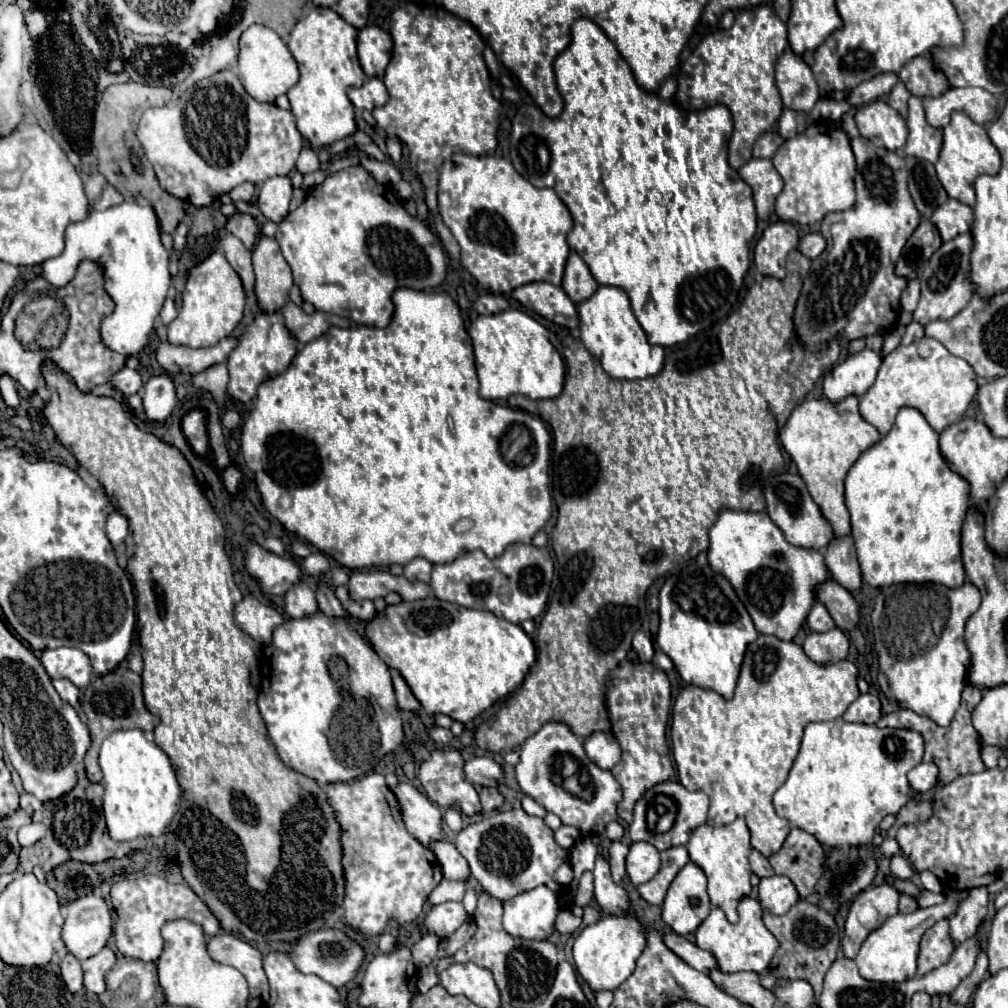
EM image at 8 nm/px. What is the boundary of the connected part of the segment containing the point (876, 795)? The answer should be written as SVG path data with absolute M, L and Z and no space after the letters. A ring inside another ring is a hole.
M837 718L837 720L829 720L829 722L811 722L805 726L805 732L803 732L803 738L801 738L801 748L799 748L799 754L793 762L793 768L785 780L785 784L775 792L773 796L773 806L775 806L775 812L781 816L781 818L787 818L793 826L813 834L821 844L827 844L827 846L861 846L861 844L867 844L873 840L875 836L875 830L879 826L879 822L887 816L887 814L897 814L905 802L907 802L907 792L909 792L909 782L907 782L907 772L911 768L915 768L923 758L923 736L915 730L905 730L905 728L877 728L875 724L873 726L867 726L867 724L851 724L851 722L845 722L843 718Z

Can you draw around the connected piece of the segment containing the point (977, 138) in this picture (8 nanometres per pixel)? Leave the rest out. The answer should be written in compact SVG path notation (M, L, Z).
M953 112L951 122L943 128L943 146L939 154L939 162L935 164L939 182L947 190L949 198L955 198L967 206L975 204L975 178L979 174L997 174L1001 166L999 150L989 140L983 126L971 122L971 118L963 112Z

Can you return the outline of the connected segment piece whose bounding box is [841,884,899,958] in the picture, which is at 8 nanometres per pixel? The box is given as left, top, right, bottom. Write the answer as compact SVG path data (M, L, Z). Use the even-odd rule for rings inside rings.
M881 884L865 890L855 898L849 908L849 916L845 922L845 936L841 940L843 954L847 958L855 958L865 938L879 928L887 918L899 912L899 892L895 886Z

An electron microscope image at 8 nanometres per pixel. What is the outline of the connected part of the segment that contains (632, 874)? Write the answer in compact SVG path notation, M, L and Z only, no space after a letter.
M633 842L627 854L627 874L635 886L651 880L659 872L659 850L649 842Z

